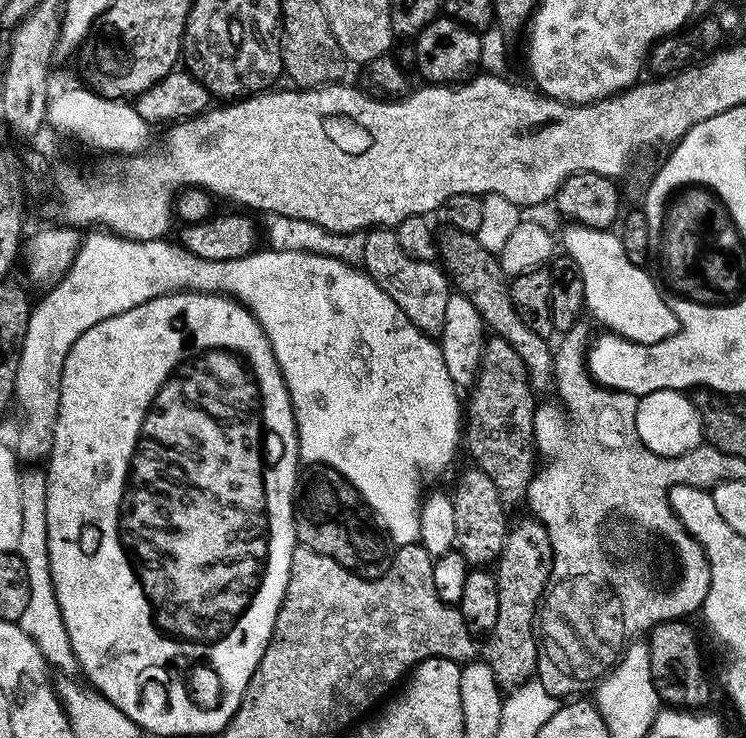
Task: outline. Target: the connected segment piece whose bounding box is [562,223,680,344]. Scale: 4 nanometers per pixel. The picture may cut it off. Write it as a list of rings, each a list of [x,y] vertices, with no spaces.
[[[569,223],[564,232],[563,251],[580,267],[582,282],[584,283],[585,309],[601,324],[601,329],[609,333],[632,340],[635,344],[653,344],[662,342],[666,338],[675,336],[680,330],[680,320],[670,310],[665,293],[660,293],[660,288],[654,277],[648,273],[647,267],[630,262],[626,258],[626,250],[622,250],[622,242],[615,231],[603,228],[587,228],[581,224]]]

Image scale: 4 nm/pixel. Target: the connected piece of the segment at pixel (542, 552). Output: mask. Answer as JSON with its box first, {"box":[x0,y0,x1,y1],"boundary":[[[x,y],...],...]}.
{"box":[486,514,552,690],"boundary":[[[526,514],[513,523],[504,536],[504,545],[494,564],[498,582],[498,622],[487,637],[486,663],[494,670],[494,678],[501,689],[513,690],[531,681],[537,675],[538,621],[536,610],[544,593],[552,569],[552,547],[546,526],[532,514]]]}

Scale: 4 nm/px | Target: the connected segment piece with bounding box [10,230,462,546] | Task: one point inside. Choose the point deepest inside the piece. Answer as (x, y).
(372, 398)

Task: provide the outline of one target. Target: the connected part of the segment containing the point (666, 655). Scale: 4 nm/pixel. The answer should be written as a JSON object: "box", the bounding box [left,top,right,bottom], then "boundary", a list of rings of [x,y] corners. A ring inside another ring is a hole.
{"box":[646,619,712,710],"boundary":[[[687,619],[664,620],[647,633],[646,643],[650,654],[652,681],[656,683],[661,701],[685,710],[700,710],[712,696],[712,684],[704,669],[704,656],[700,653],[700,640]]]}

